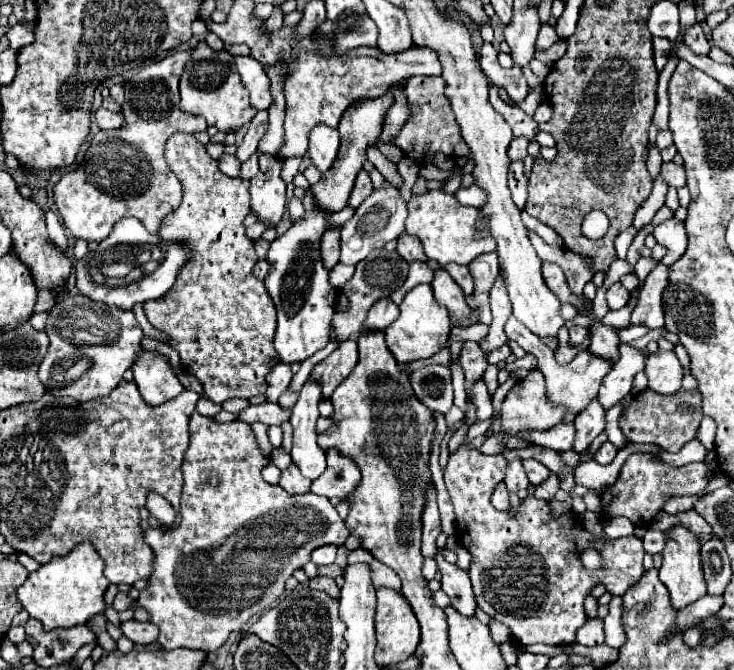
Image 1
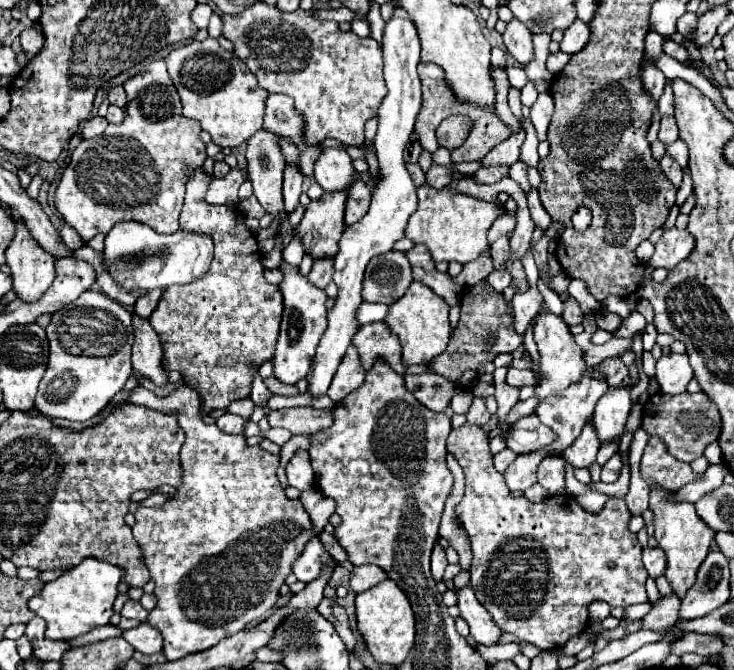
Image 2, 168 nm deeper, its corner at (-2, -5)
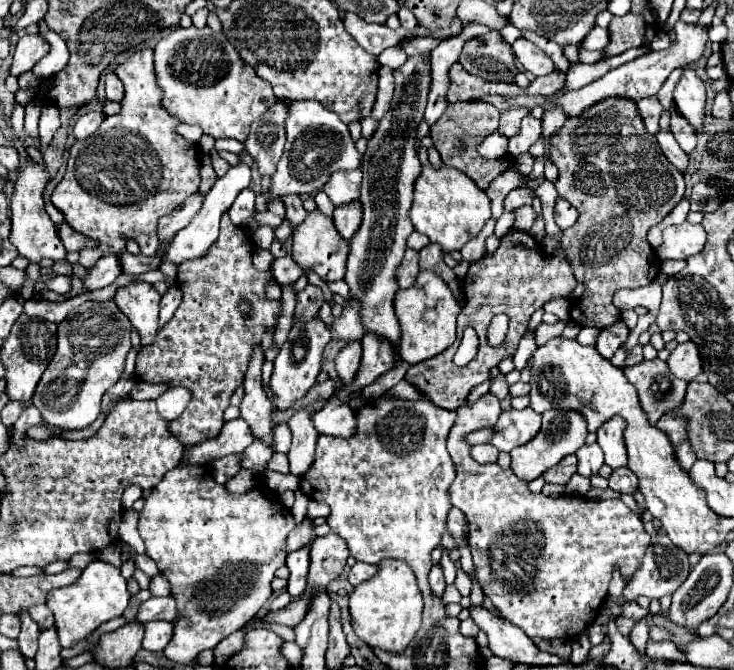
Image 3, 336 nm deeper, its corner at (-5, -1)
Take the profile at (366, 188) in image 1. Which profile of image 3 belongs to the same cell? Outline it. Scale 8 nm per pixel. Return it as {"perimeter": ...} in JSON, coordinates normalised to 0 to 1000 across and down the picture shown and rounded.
{"perimeter":[[[490,299],[474,301],[471,307],[460,307],[455,313],[455,337],[471,358],[477,358],[485,349],[485,343],[490,340],[490,331],[493,331],[493,301]]]}

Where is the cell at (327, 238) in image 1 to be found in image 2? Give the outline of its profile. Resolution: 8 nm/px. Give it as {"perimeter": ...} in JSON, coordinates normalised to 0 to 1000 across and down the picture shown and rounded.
{"perimeter":[[[440,385],[440,388],[435,388],[435,391],[426,394],[418,418],[426,427],[443,430],[451,421],[451,412],[454,412],[454,385]]]}

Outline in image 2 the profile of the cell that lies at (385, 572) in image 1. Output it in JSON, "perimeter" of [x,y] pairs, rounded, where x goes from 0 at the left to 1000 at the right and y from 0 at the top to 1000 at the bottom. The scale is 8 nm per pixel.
{"perimeter":[[[500,842],[500,845],[486,845],[481,848],[478,854],[478,863],[475,863],[475,872],[481,872],[481,884],[497,884],[508,875],[514,875],[514,869],[525,866],[527,857],[516,848],[516,845],[508,845],[508,842]]]}

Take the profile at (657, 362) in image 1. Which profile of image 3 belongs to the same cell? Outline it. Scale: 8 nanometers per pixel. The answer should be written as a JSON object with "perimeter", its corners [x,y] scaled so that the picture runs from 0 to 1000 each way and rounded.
{"perimeter":[[[935,510],[935,513],[924,513],[910,534],[910,549],[921,564],[929,564],[935,570],[943,570],[954,555],[956,555],[956,540],[954,540],[954,528],[951,519],[946,516],[946,510]]]}

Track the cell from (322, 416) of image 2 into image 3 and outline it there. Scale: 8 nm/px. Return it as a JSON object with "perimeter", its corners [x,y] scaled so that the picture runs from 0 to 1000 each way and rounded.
{"perimeter":[[[458,591],[447,594],[444,603],[425,618],[428,639],[433,648],[452,648],[452,651],[477,651],[482,648],[482,615],[477,606]]]}

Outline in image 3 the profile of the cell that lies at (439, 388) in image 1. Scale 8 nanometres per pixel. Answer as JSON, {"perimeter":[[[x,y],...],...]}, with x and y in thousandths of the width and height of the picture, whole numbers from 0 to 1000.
{"perimeter":[[[553,564],[545,567],[545,570],[531,582],[531,588],[540,591],[540,594],[553,594],[553,597],[575,597],[575,594],[580,594],[561,570],[553,570]]]}

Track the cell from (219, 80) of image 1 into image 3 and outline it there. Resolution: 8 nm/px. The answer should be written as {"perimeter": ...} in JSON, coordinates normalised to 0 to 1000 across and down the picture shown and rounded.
{"perimeter":[[[240,42],[213,66],[210,75],[215,128],[223,134],[223,158],[251,185],[267,185],[292,206],[319,206],[332,212],[341,200],[341,185],[354,176],[373,152],[368,122],[357,119],[338,99],[324,75],[305,51],[292,51],[281,42]]]}

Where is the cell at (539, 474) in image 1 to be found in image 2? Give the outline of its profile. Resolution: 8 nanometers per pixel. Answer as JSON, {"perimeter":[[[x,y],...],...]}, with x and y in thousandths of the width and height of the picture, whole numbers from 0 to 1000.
{"perimeter":[[[743,684],[734,696],[734,722],[751,737],[770,737],[770,687]]]}

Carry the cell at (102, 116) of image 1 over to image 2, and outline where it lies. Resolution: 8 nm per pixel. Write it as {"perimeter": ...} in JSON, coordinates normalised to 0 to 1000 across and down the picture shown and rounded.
{"perimeter":[[[138,173],[121,176],[121,179],[116,182],[113,194],[110,194],[110,203],[113,203],[113,206],[129,206],[129,203],[140,200],[140,194],[146,191],[146,185],[149,185],[149,182],[146,182],[143,176],[138,176]]]}

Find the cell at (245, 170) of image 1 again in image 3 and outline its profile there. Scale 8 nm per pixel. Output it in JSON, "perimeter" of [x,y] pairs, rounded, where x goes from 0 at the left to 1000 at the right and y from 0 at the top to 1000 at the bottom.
{"perimeter":[[[335,281],[335,284],[330,284],[330,287],[324,290],[324,296],[319,299],[319,304],[316,304],[313,313],[311,313],[313,328],[316,328],[322,337],[327,337],[330,331],[335,331],[335,328],[346,319],[346,299],[349,299],[349,290],[346,290],[341,281]]]}

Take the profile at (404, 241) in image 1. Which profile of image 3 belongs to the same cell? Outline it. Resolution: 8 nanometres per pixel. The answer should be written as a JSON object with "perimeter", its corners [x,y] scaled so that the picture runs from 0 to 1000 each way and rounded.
{"perimeter":[[[583,364],[580,370],[572,373],[572,403],[586,403],[594,412],[599,412],[605,421],[621,418],[619,403],[605,394],[602,370],[597,364]]]}

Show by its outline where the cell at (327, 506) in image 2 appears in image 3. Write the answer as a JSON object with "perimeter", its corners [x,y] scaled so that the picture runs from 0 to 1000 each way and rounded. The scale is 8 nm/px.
{"perimeter":[[[417,770],[417,773],[395,794],[395,803],[392,803],[392,812],[390,812],[390,815],[392,815],[392,824],[417,815],[417,812],[425,806],[425,791],[428,791],[428,773]]]}

